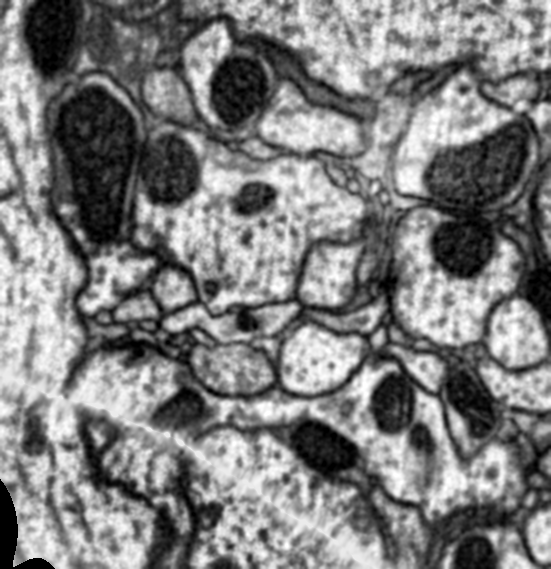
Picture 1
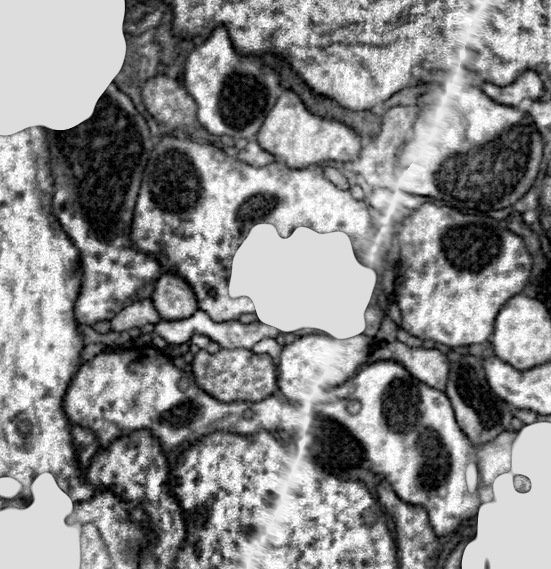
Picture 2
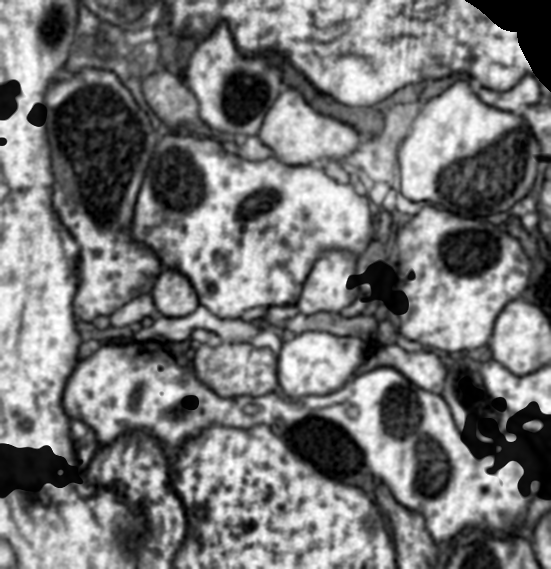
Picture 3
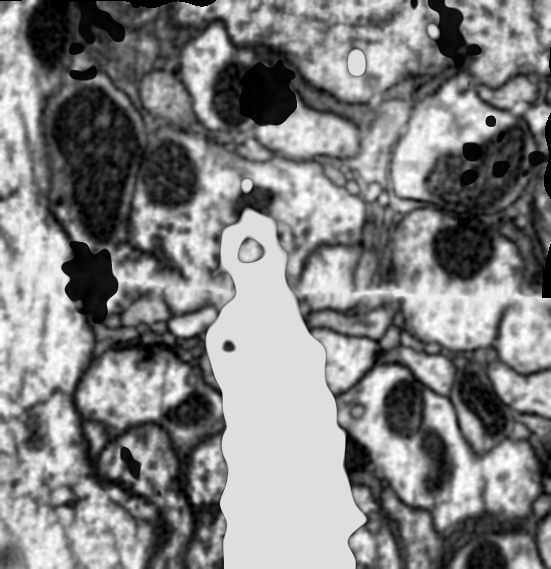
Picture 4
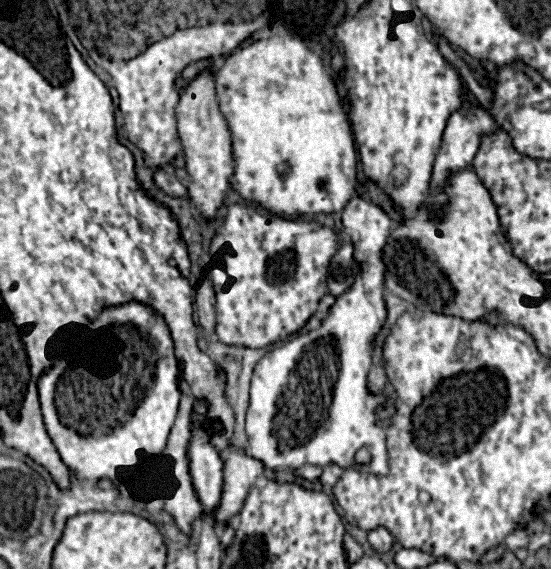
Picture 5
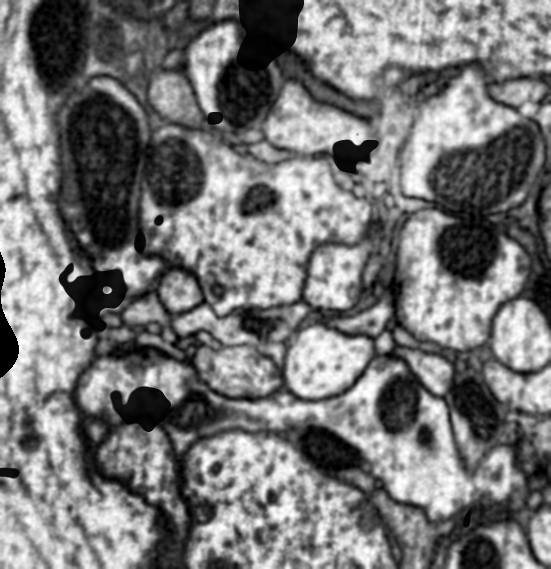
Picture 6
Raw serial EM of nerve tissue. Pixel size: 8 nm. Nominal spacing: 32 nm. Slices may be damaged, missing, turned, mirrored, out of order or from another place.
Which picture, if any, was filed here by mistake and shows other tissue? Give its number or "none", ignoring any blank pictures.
5

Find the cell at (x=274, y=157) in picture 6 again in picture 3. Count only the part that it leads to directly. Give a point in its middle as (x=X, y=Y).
(x=254, y=150)

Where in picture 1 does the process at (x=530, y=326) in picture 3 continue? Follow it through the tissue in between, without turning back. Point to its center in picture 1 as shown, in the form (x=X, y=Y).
(x=517, y=336)

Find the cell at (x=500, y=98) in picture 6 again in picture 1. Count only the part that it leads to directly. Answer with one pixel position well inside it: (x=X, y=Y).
(x=519, y=86)

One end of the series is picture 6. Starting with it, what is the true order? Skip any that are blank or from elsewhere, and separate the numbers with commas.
6, 1, 4, 2, 3

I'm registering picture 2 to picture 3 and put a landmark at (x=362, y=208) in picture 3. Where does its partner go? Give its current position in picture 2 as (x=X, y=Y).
(x=361, y=213)

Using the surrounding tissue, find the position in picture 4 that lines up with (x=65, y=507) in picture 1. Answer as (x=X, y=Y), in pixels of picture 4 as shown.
(x=66, y=504)

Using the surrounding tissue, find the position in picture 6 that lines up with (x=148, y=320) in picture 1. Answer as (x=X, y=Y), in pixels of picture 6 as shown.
(x=153, y=323)

